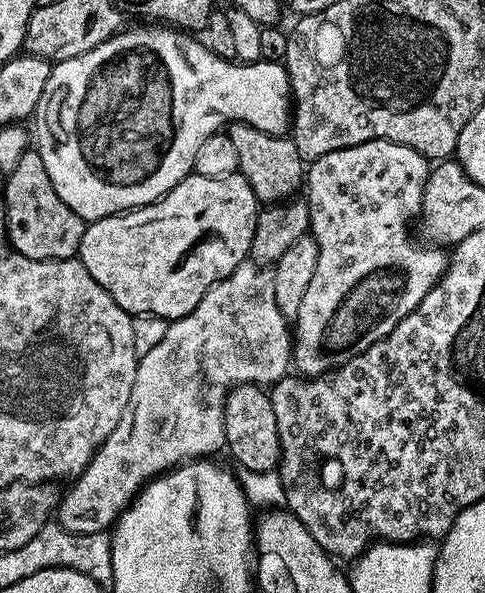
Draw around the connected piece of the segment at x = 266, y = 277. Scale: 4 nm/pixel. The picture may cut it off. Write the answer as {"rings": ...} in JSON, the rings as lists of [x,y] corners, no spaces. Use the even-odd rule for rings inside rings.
{"rings":[[[247,258],[235,266],[227,278],[210,286],[199,306],[172,321],[160,342],[139,357],[135,386],[131,386],[131,398],[127,398],[127,410],[123,410],[119,426],[111,430],[88,466],[68,485],[69,493],[60,497],[56,523],[75,534],[95,534],[112,529],[149,481],[179,464],[212,457],[212,452],[225,448],[223,418],[225,399],[231,389],[241,384],[272,386],[291,368],[291,324],[276,305],[272,278],[273,273],[268,267],[254,264]]]}

